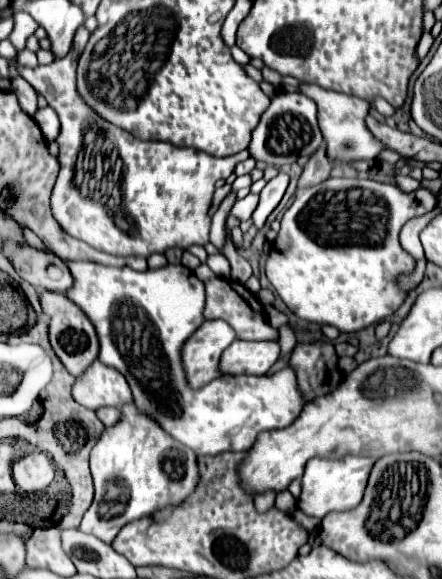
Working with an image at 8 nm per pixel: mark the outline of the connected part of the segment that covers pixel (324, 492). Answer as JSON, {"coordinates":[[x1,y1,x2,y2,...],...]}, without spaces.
{"coordinates":[[344,454,340,458,312,458,306,464,302,476,302,496,298,498,298,508,316,518,324,518,328,512,334,510,354,508,356,504,360,504,364,496,368,476,376,460,378,458,374,456,356,456,356,454]]}

